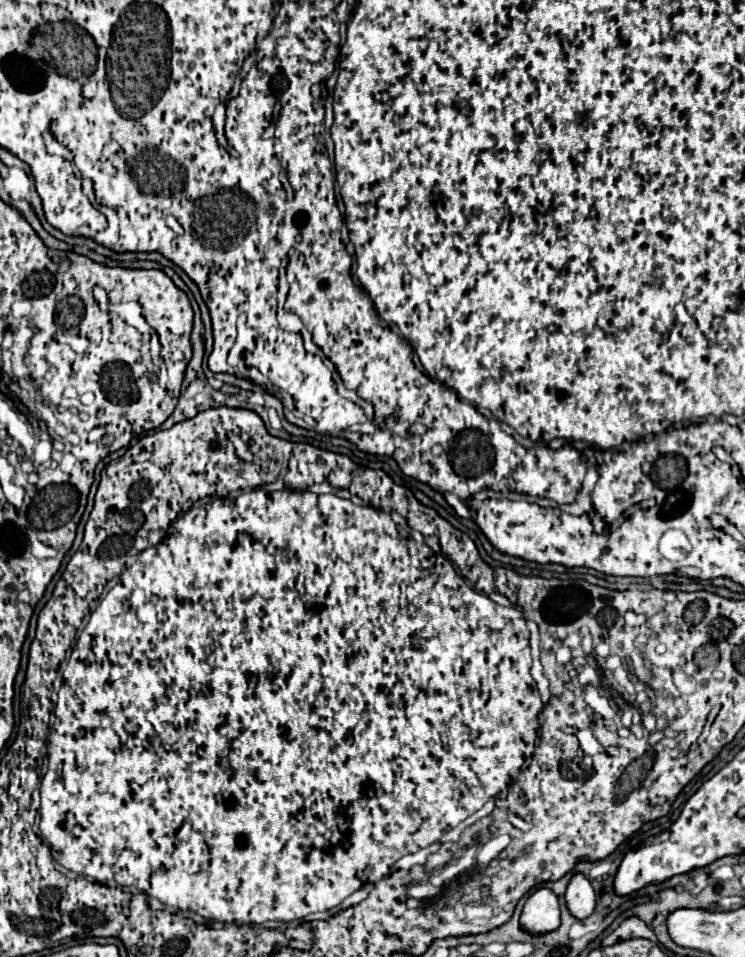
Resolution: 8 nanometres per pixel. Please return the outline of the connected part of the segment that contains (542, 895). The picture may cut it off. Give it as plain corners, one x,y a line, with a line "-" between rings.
538,888
524,904
520,926
532,936
556,930
561,923
559,899
550,888

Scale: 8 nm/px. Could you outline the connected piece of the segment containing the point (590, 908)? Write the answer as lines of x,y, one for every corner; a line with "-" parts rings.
576,874
566,890
566,906
570,910
570,914
578,920
588,918
594,912
596,906
596,892
590,884
588,878
584,878
582,874

